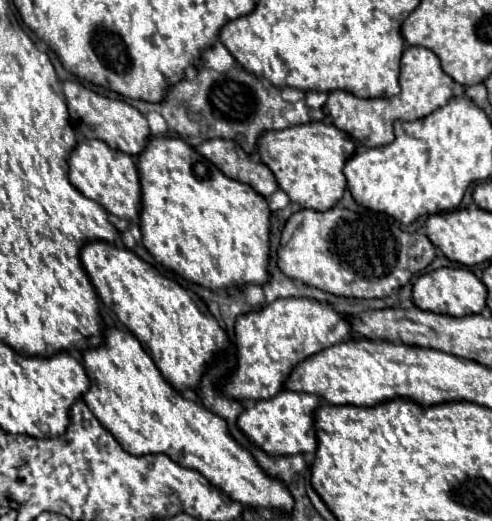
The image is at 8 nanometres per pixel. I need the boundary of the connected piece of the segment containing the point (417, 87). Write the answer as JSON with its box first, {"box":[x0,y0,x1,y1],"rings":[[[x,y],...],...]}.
{"box":[327,47,453,147],"rings":[[[407,47],[401,59],[401,93],[381,99],[359,99],[347,91],[333,91],[327,99],[327,111],[337,129],[357,139],[365,147],[381,147],[393,141],[393,123],[397,119],[417,121],[427,117],[453,97],[453,79],[441,69],[439,57],[425,47]]]}

